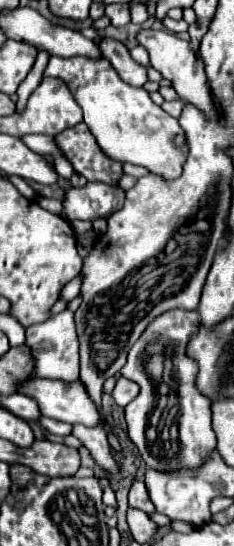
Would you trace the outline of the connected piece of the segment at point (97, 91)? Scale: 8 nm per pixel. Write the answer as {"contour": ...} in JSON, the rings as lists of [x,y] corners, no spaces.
{"contour":[[[50,56],[44,76],[60,78],[70,88],[72,96],[84,110],[84,122],[110,158],[146,166],[150,172],[166,176],[168,180],[180,176],[186,146],[178,120],[156,106],[144,88],[122,82],[106,58]]]}

